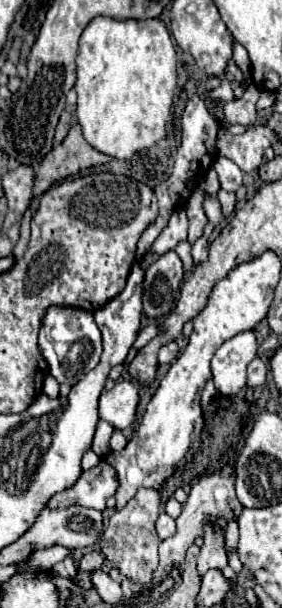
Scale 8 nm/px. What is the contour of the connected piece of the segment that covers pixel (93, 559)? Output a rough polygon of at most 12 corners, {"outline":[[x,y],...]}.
{"outline":[[91,551],[83,555],[79,569],[93,573],[101,569],[103,555]]}

